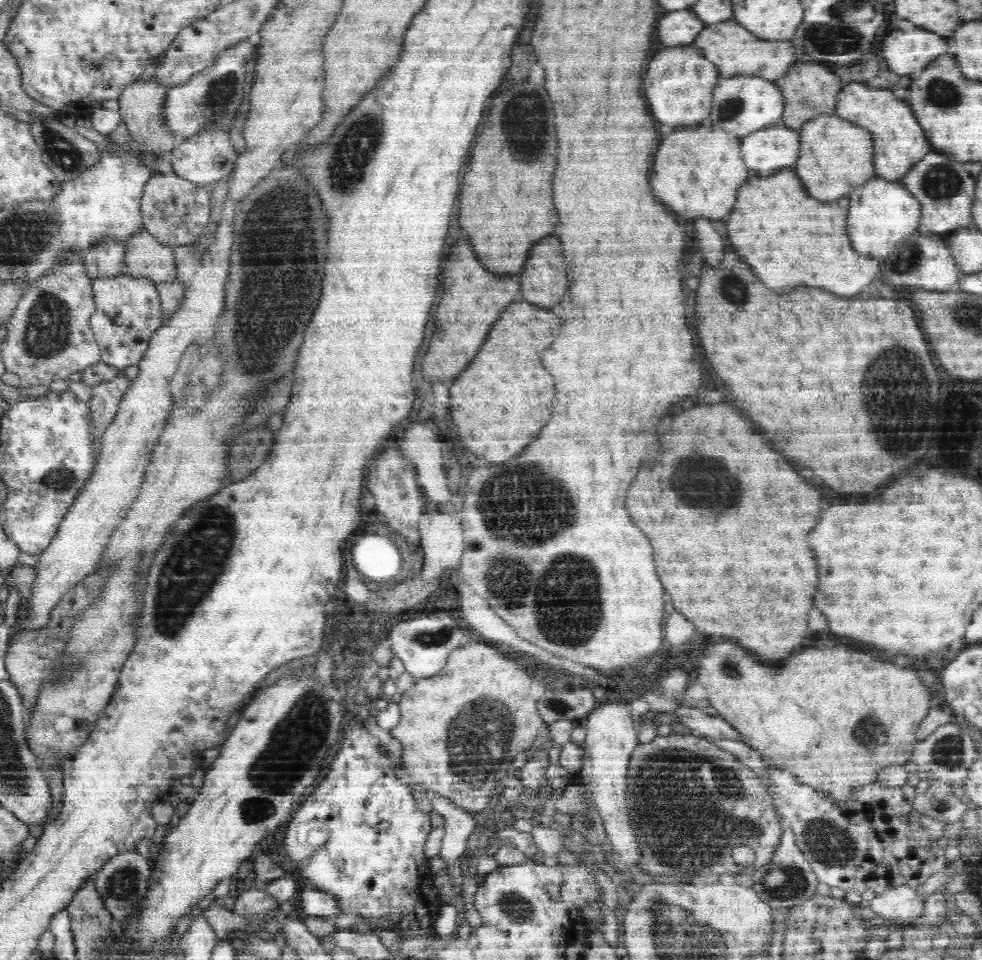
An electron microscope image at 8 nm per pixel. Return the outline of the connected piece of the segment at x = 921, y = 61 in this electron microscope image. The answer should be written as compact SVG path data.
M894 30L884 40L884 60L888 68L897 75L908 74L912 77L924 71L933 59L940 54L952 52L951 44L944 37L928 30Z

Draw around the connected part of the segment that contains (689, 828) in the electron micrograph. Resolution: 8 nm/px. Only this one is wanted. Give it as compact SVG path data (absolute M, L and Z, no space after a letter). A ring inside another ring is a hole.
M675 732L665 737L657 734L654 740L639 744L632 751L627 766L628 812L636 826L640 826L640 842L644 842L644 848L640 848L642 869L646 874L688 876L689 881L696 876L704 878L720 874L751 873L772 862L785 829L779 821L774 797L764 785L764 778L760 778L760 774L752 770L752 766L742 766L740 761L730 754L709 738ZM736 832L740 832L736 842L745 843L754 851L754 862L750 866L738 866L732 857L732 844L736 844L732 836L736 836Z

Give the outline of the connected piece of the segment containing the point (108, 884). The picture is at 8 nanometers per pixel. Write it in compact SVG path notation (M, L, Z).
M137 850L120 853L118 856L112 857L93 876L93 888L96 888L96 892L100 893L105 908L112 913L113 920L116 920L116 924L121 930L130 926L130 920L134 916L142 914L144 898L150 890L150 880L152 880L152 870L149 859L142 856Z

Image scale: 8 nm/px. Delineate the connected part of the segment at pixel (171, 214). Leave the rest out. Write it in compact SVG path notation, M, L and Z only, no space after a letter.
M156 174L144 185L140 203L144 228L169 247L192 245L207 228L211 214L210 189L173 174Z

